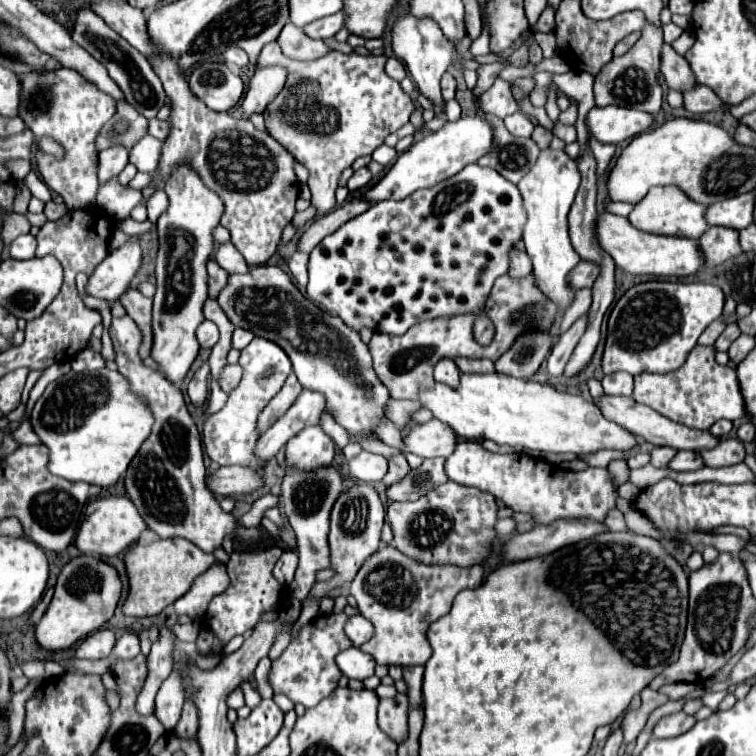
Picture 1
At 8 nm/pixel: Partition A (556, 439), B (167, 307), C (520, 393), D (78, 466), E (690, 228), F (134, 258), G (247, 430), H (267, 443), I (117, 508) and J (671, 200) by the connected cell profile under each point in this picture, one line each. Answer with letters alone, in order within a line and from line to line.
A C
B
D
E J
F
G
H
I

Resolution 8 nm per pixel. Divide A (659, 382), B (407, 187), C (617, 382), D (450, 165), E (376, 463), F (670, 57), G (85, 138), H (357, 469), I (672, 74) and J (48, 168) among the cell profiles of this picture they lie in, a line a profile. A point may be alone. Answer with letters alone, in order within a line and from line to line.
A
B D
C
E H
F I
G J

